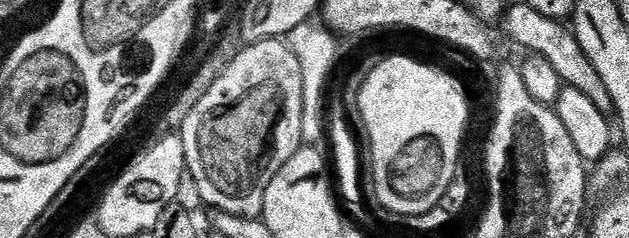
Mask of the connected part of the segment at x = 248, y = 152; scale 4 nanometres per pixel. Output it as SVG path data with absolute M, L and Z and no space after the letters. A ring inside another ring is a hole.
M266 38L245 45L237 58L214 81L210 92L202 97L179 130L184 145L184 165L190 182L196 185L202 201L212 210L237 214L243 218L260 218L264 213L266 188L278 176L278 168L294 156L302 145L303 82L298 57L287 41Z

